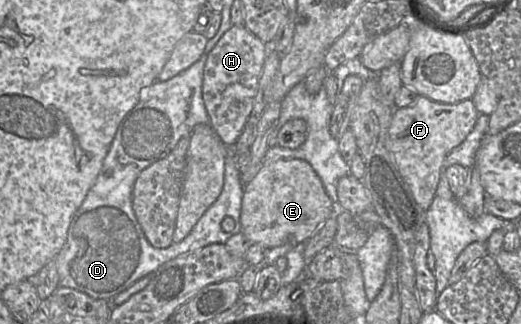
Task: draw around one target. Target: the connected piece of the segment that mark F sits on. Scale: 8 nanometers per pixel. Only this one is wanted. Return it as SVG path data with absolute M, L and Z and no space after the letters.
M419 95L411 106L395 108L387 130L386 148L416 202L424 210L431 206L435 198L447 155L466 139L478 116L471 99L444 104Z

